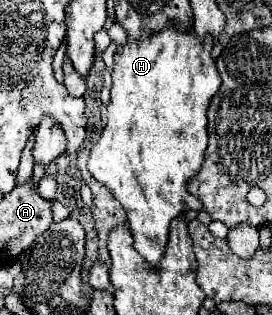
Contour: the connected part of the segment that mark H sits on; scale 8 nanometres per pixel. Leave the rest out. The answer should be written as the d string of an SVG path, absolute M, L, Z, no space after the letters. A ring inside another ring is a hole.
M166 29L164 33L156 33L148 39L130 39L126 45L118 47L118 53L114 57L114 85L110 89L112 101L108 105L108 123L98 143L92 147L88 171L108 187L108 191L126 211L134 247L150 265L158 265L164 255L172 219L176 219L184 211L202 209L202 203L188 193L186 185L192 177L198 175L204 163L204 153L208 147L206 115L210 99L220 87L220 75L216 71L214 59L210 57L210 51L212 39L204 39L204 43L200 43L196 33Z

